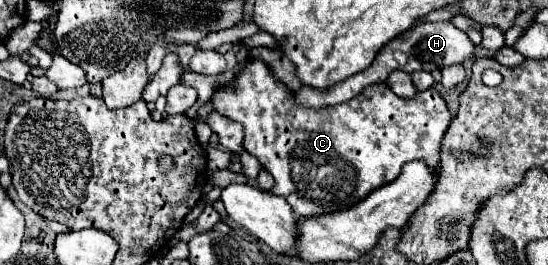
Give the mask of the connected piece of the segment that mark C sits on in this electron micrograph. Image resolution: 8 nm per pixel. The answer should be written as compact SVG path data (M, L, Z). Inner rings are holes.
M251 60L243 74L235 80L235 88L217 90L211 102L219 114L243 124L243 148L275 178L271 192L285 196L293 212L301 218L337 212L361 202L365 194L371 194L375 188L397 178L407 162L425 160L431 166L431 172L439 166L439 144L451 124L451 112L435 88L419 92L415 98L399 98L387 84L373 84L345 104L311 110L297 106L293 102L293 92L275 80L261 60Z

